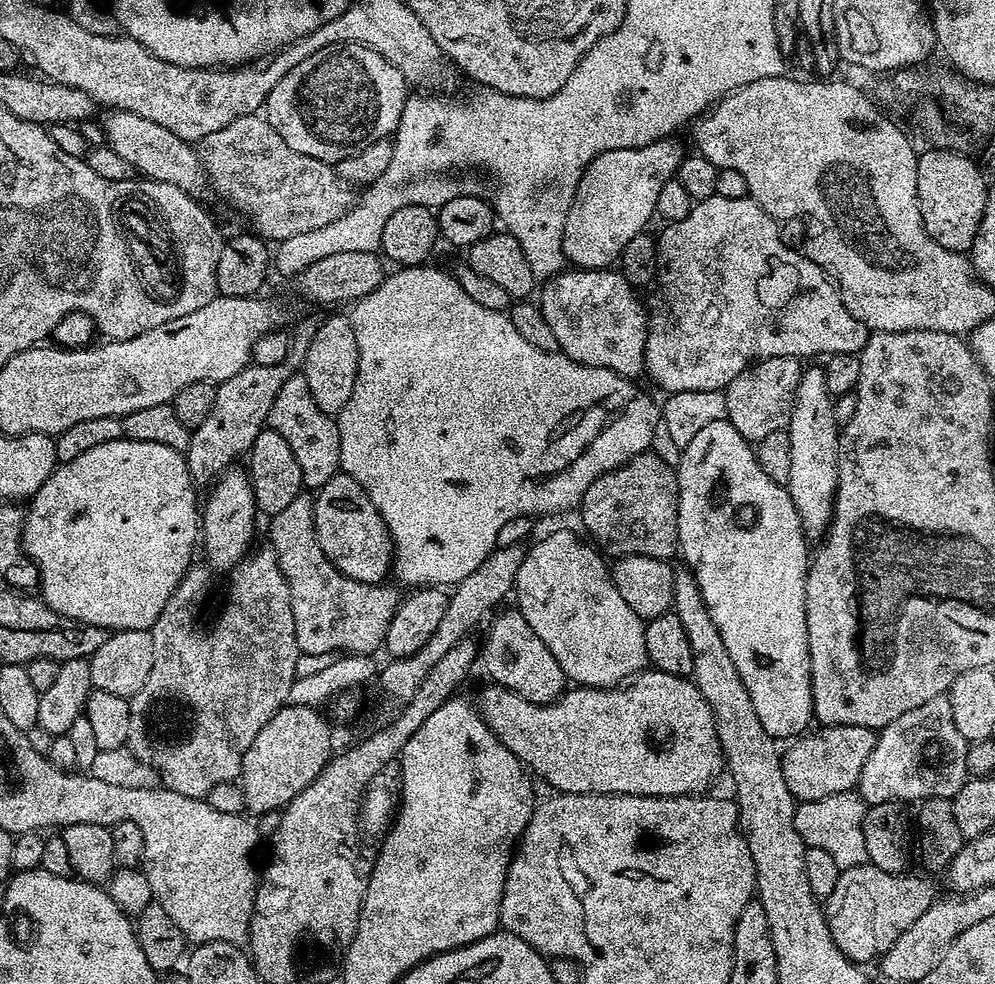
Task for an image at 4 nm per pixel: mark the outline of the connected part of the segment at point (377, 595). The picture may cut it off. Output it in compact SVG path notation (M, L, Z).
M301 494L288 503L283 510L271 517L268 524L267 543L278 558L278 566L286 578L286 586L290 588L290 610L294 610L294 634L298 638L301 652L306 654L372 654L375 648L383 645L386 630L390 626L390 618L394 618L394 610L400 605L402 592L399 587L391 588L388 582L367 584L354 578L346 578L322 554L322 546L318 546L318 538L314 530L313 497Z

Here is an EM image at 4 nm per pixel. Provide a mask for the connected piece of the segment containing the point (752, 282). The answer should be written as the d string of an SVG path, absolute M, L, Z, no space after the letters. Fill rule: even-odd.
M715 195L705 200L697 200L693 203L690 214L681 220L673 220L663 225L664 229L658 233L656 241L656 305L651 305L648 312L648 333L646 334L646 350L644 351L644 370L647 379L652 379L660 388L665 388L665 393L671 394L682 391L718 391L727 389L728 384L742 370L758 360L766 358L778 358L779 356L816 356L819 352L831 354L834 352L859 353L866 346L870 330L858 318L850 314L843 299L827 272L805 256L803 251L791 248L786 241L780 237L781 225L762 206L758 206L755 200L748 196L742 198L722 198Z

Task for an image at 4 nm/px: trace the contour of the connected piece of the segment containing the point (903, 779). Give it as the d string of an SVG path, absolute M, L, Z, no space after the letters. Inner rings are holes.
M947 694L938 698L930 698L930 702L922 702L915 710L906 710L902 718L894 718L884 728L879 729L874 750L870 750L870 758L866 758L866 766L862 766L858 795L865 805L890 804L913 800L919 802L930 798L951 798L962 790L965 780L969 779L966 770L966 750L969 741L958 734L958 726L954 726L954 714L950 711L950 698Z

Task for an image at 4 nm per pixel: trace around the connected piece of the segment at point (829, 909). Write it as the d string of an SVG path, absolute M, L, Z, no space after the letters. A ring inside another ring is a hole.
M867 862L841 871L824 909L831 936L845 956L860 964L873 963L935 903L938 893L933 879L908 875L880 870Z

